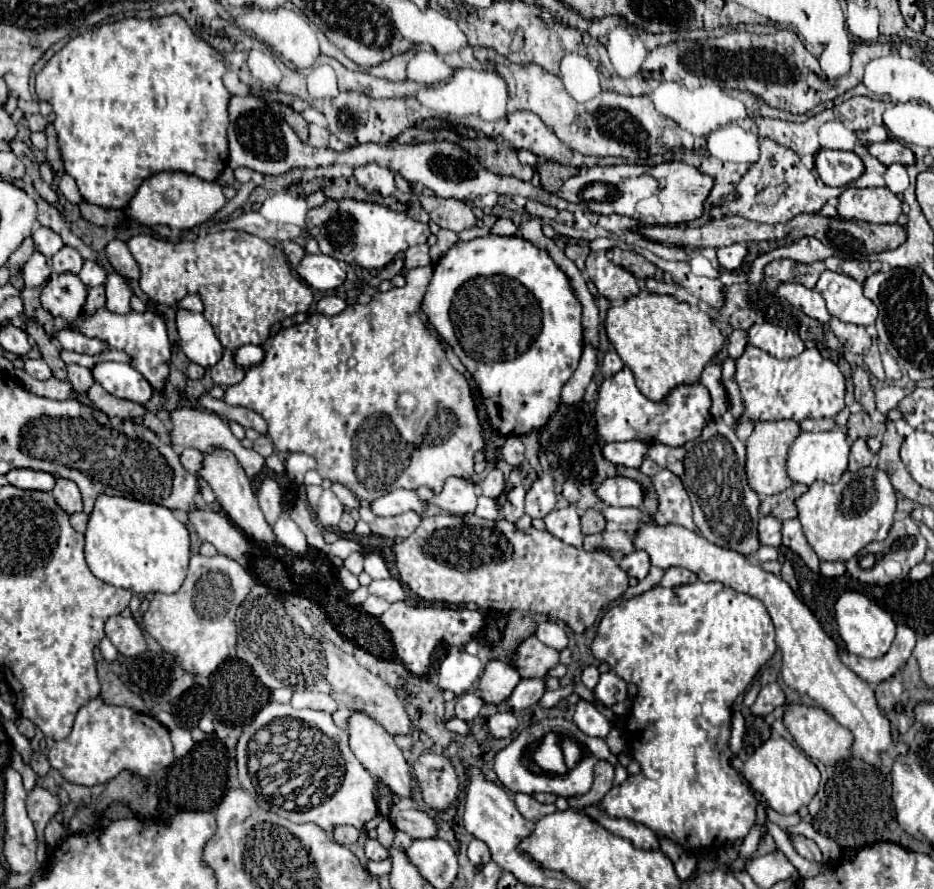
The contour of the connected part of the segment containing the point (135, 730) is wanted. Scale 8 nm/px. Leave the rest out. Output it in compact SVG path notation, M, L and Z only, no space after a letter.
M93 698L77 712L69 738L55 742L47 758L51 768L59 770L65 780L95 786L115 778L121 770L155 776L175 760L175 754L169 730L157 718L133 712L125 706L109 706L101 698Z

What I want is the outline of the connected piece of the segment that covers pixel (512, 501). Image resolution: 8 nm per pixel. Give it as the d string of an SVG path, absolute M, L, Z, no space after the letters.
M523 478L523 484L513 488L509 494L507 494L507 500L505 504L501 506L501 512L503 512L503 518L509 520L509 522L517 522L525 512L523 512L523 500L525 500L525 492L531 488L531 480L529 478Z

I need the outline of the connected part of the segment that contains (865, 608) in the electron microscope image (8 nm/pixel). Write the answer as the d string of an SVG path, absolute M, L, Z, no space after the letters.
M845 592L835 604L835 618L839 626L839 634L847 644L847 652L855 652L861 658L881 658L887 654L893 638L895 638L895 622L891 614L871 602L867 596L859 592Z

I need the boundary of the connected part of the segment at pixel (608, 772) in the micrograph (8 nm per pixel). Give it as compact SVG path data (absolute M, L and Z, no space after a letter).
M599 760L595 764L595 782L593 782L591 790L585 792L583 796L567 798L567 802L569 802L569 806L573 806L577 810L583 810L591 804L597 804L609 792L611 786L613 786L613 766L605 760Z

